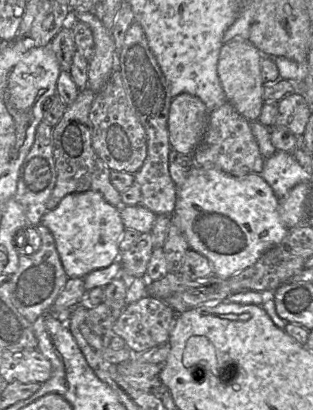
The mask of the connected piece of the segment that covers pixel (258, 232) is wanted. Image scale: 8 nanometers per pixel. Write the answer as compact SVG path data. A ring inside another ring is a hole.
M192 166L187 178L177 187L177 199L173 221L184 234L190 249L205 256L214 275L228 279L254 265L269 249L279 244L289 229L279 214L280 200L260 174L233 176L213 167Z

